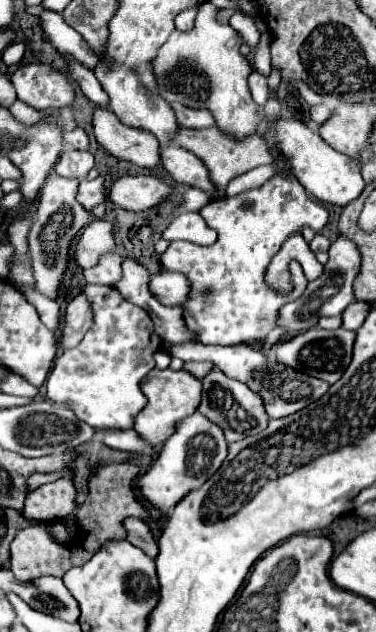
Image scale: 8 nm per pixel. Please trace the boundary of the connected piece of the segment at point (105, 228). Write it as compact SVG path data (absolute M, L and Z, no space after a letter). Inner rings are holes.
M94 219L90 225L84 227L84 233L78 237L74 261L82 269L88 269L98 261L102 253L108 253L114 249L114 235L112 235L112 223L104 219Z

